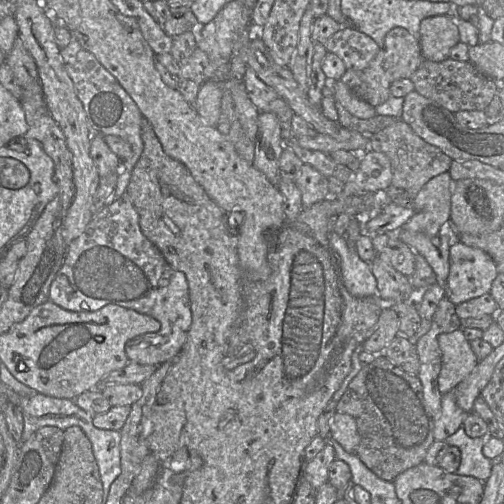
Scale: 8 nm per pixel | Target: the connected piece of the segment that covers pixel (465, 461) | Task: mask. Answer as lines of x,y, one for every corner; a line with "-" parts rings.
461,426
444,441
449,446
458,447
461,452
460,465
455,473
462,476
472,476
482,482
485,482
489,478
494,461
483,454
486,438
471,438

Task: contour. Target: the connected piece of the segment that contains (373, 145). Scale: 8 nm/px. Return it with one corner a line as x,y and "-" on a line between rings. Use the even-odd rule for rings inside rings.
402,119
369,136
369,149
385,154
390,160
391,186
403,190
413,200
427,182
442,173
448,172
451,167
453,159
438,147
423,140

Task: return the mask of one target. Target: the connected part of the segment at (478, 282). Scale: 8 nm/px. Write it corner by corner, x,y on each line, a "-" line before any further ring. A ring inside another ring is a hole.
455,240
450,247
449,264
445,289
455,306
489,293
499,274
490,255

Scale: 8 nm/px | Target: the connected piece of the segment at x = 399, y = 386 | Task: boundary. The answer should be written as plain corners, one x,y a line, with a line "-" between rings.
383,354
362,367
338,402
336,412
355,419
360,436
356,455
372,472
386,481
393,482
402,472
425,462
427,451
435,441
434,418
425,404
418,376
406,373

